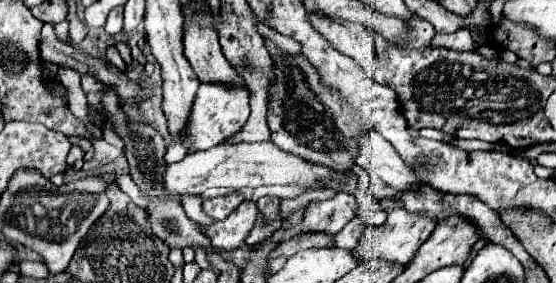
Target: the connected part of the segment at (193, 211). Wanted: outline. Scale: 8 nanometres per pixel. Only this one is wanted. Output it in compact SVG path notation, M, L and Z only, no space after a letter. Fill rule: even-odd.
M190 193L179 194L181 205L187 213L187 217L195 223L213 223L213 219L209 219L203 211L201 211L201 199L197 195L191 195Z

